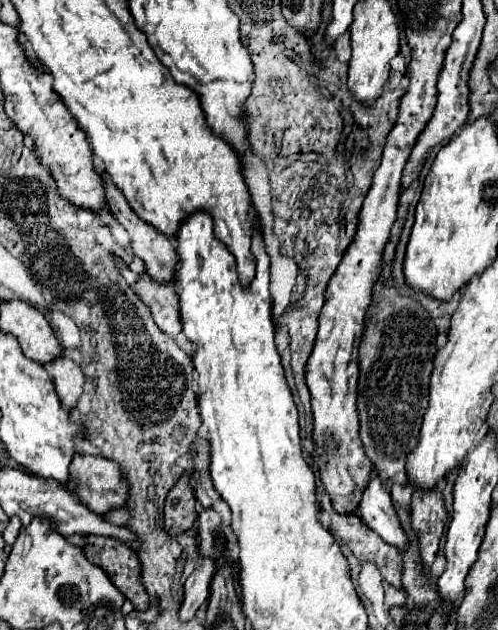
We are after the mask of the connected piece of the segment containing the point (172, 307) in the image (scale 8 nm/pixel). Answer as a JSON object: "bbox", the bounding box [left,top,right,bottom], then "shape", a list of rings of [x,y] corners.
{"bbox":[134,274,182,338],"shape":[[[142,274],[134,284],[134,292],[150,308],[154,322],[162,332],[170,338],[176,338],[176,334],[182,332],[182,320],[178,320],[178,294],[172,284],[158,284],[148,274]]]}

